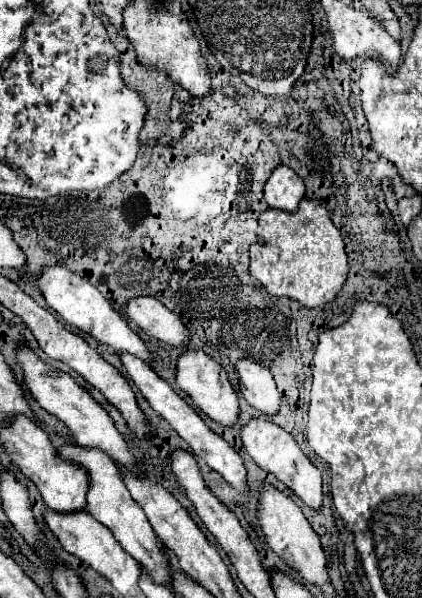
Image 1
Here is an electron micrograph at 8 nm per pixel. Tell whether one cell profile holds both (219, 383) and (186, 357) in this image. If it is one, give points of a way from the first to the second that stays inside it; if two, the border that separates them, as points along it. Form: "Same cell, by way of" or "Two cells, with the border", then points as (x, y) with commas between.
Same cell, by way of (199, 387)

